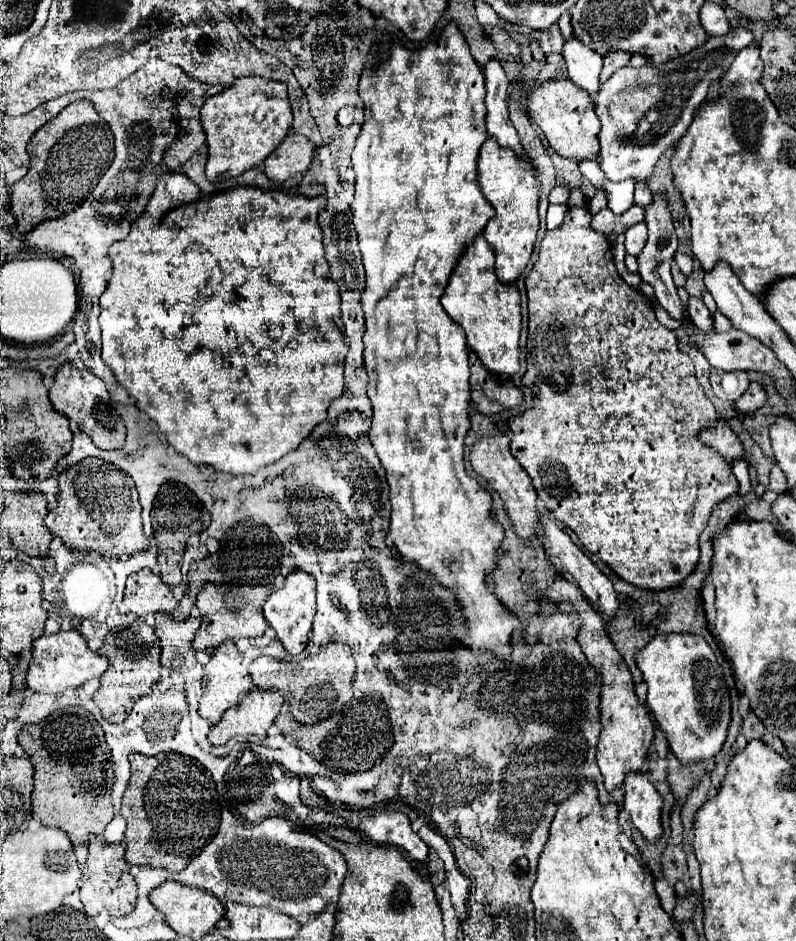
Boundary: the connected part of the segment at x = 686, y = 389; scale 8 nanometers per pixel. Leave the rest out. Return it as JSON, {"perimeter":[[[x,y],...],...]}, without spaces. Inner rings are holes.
{"perimeter":[[[571,207],[565,215],[563,225],[547,235],[539,247],[539,259],[529,271],[525,285],[529,295],[529,337],[527,337],[527,371],[523,375],[523,385],[533,389],[535,405],[531,409],[521,411],[519,415],[509,417],[509,429],[513,431],[511,437],[511,453],[533,479],[539,499],[545,503],[549,511],[555,513],[559,521],[569,525],[585,549],[605,561],[621,579],[643,587],[643,589],[667,589],[681,583],[695,567],[699,559],[699,535],[707,525],[711,509],[715,503],[727,499],[737,491],[737,479],[731,473],[731,465],[723,463],[715,451],[703,447],[697,439],[697,433],[703,425],[711,425],[717,419],[713,403],[705,397],[703,387],[699,385],[693,361],[687,353],[679,351],[677,337],[671,329],[663,327],[653,311],[653,303],[639,291],[627,285],[615,269],[611,243],[603,233],[595,233],[591,229],[591,213],[581,207]]]}

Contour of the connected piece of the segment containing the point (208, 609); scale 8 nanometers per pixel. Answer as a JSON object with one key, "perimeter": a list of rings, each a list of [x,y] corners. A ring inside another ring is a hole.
{"perimeter":[[[205,583],[201,593],[197,595],[197,607],[201,611],[201,627],[197,631],[197,637],[193,639],[193,647],[199,651],[207,651],[207,655],[213,653],[213,649],[217,645],[221,645],[225,639],[239,639],[239,637],[259,637],[265,633],[265,629],[269,625],[273,627],[273,623],[269,623],[269,619],[265,617],[265,605],[264,602],[268,596],[272,593],[273,586],[269,585],[217,585],[217,583]]]}

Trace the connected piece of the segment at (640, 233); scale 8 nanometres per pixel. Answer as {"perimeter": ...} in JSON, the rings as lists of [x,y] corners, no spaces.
{"perimeter":[[[637,223],[625,231],[625,249],[629,255],[639,255],[647,241],[647,225]]]}

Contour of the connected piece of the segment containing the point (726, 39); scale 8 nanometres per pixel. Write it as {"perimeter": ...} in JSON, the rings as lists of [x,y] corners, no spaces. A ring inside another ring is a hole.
{"perimeter":[[[731,27],[727,35],[723,37],[715,37],[711,35],[705,45],[693,49],[687,55],[675,57],[659,67],[651,67],[651,65],[643,65],[639,69],[633,67],[623,67],[619,71],[615,71],[607,83],[601,85],[599,93],[595,95],[595,113],[601,121],[601,131],[599,131],[599,165],[603,169],[603,173],[607,175],[609,181],[623,181],[623,179],[633,179],[635,183],[647,183],[653,177],[653,169],[657,159],[669,149],[673,147],[689,129],[691,121],[693,121],[693,113],[695,109],[705,101],[707,97],[707,89],[709,83],[717,81],[729,67],[731,67],[731,59],[745,47],[749,47],[753,43],[753,33],[749,29],[743,27]]]}

